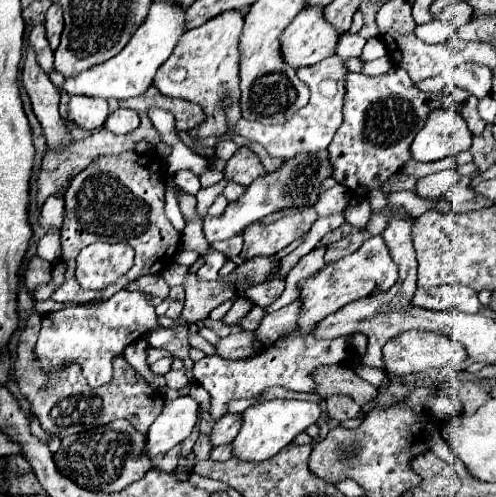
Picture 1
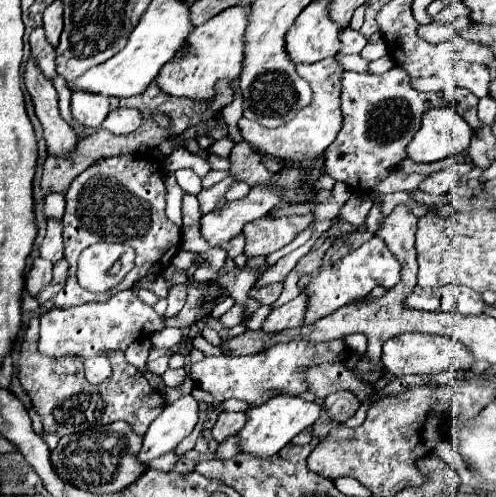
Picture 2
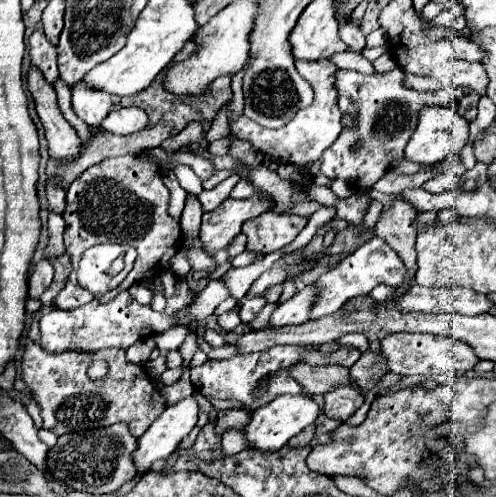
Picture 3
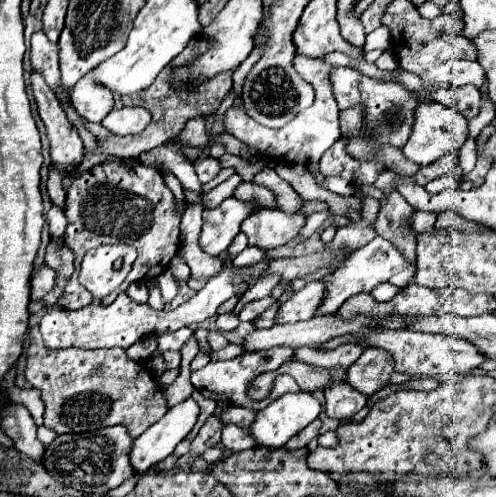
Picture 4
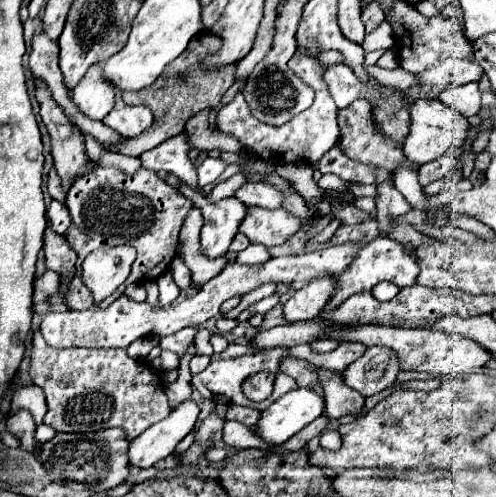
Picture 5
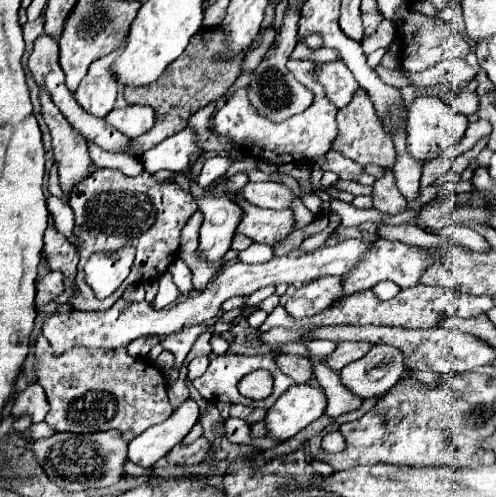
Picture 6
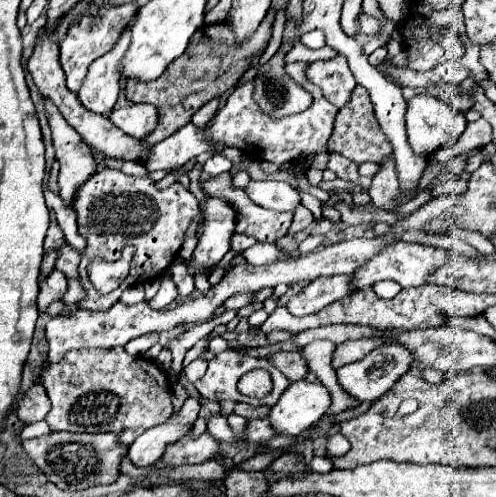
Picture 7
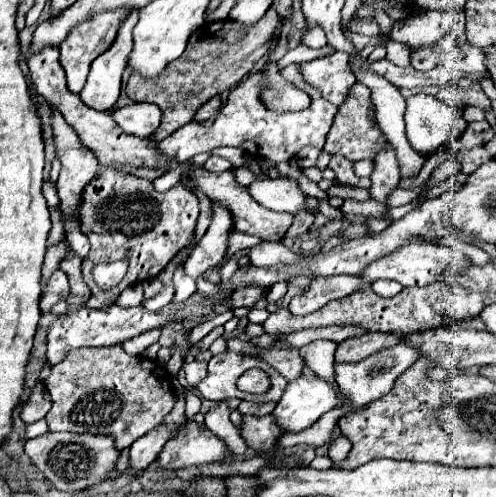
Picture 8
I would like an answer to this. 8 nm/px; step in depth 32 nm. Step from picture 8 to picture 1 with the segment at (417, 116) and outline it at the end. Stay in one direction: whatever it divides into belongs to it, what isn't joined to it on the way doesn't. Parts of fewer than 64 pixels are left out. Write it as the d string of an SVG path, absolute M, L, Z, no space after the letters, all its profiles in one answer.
M432 110L426 124L416 134L410 154L418 162L434 162L448 156L458 156L468 150L472 132L464 118L454 110Z

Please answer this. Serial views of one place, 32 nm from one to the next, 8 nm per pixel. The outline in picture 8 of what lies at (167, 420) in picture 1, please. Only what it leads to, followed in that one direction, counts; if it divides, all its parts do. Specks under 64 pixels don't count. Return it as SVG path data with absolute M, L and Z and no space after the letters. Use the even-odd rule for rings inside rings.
M186 392L186 420L192 420L192 416L200 410L200 398L194 392ZM154 428L148 434L140 436L132 446L130 446L130 470L144 470L148 468L156 456L160 454L164 442L168 436L174 436L178 428Z

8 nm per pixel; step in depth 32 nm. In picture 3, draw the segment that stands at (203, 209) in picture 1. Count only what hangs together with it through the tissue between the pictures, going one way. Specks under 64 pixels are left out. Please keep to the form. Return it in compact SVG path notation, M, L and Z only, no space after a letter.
M232 174L230 178L226 178L224 182L220 182L216 188L200 192L200 194L198 194L198 200L200 200L202 208L204 208L204 210L214 210L214 208L218 208L218 206L222 204L222 200L228 198L228 194L232 192L232 188L234 188L238 182L240 182L240 176L238 176L238 174Z

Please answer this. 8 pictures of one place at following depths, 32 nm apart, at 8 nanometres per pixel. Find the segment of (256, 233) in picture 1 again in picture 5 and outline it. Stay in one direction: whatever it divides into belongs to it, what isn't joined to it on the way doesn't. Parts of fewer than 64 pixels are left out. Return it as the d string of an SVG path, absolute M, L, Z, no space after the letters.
M246 206L246 216L240 224L240 232L248 236L252 244L264 244L268 248L286 242L298 232L302 220L292 216L288 210L266 210L258 206Z

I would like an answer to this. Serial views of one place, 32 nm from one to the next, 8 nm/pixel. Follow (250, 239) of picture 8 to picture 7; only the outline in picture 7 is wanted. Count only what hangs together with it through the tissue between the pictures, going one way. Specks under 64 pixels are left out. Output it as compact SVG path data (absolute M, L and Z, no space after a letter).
M234 234L232 236L232 252L236 252L236 254L248 250L254 244L256 244L256 240L250 238L250 236L246 236L246 234Z

